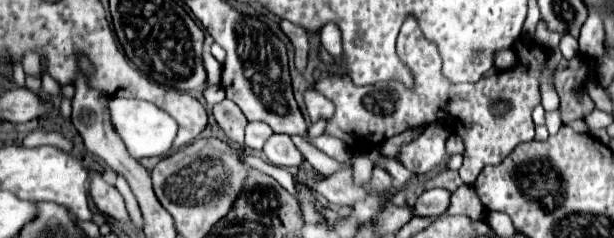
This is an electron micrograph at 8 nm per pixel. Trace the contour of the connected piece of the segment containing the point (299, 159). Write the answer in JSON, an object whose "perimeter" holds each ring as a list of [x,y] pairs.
{"perimeter":[[[271,134],[263,146],[263,152],[271,164],[281,168],[299,168],[305,162],[305,156],[297,150],[287,134]]]}

